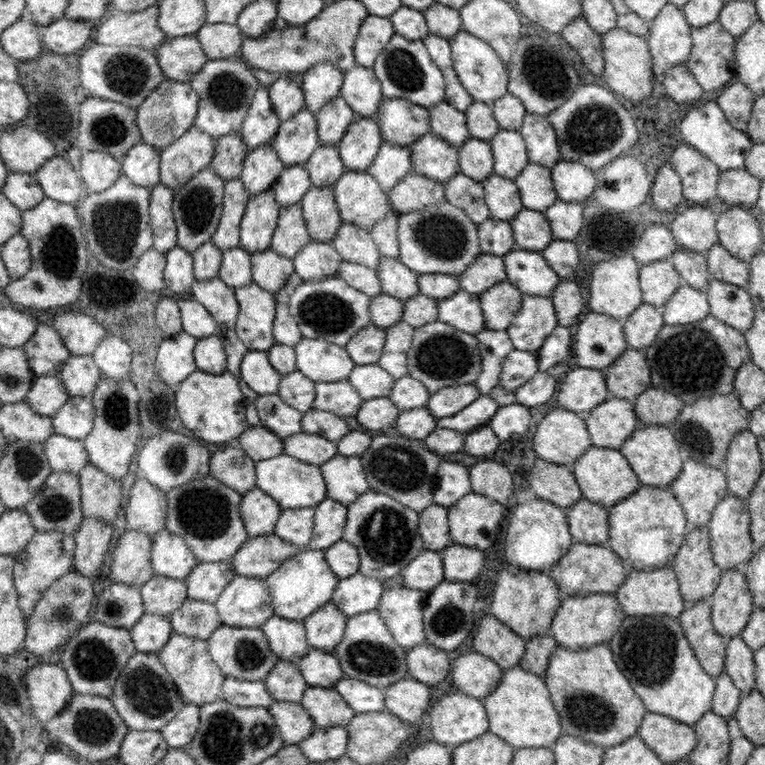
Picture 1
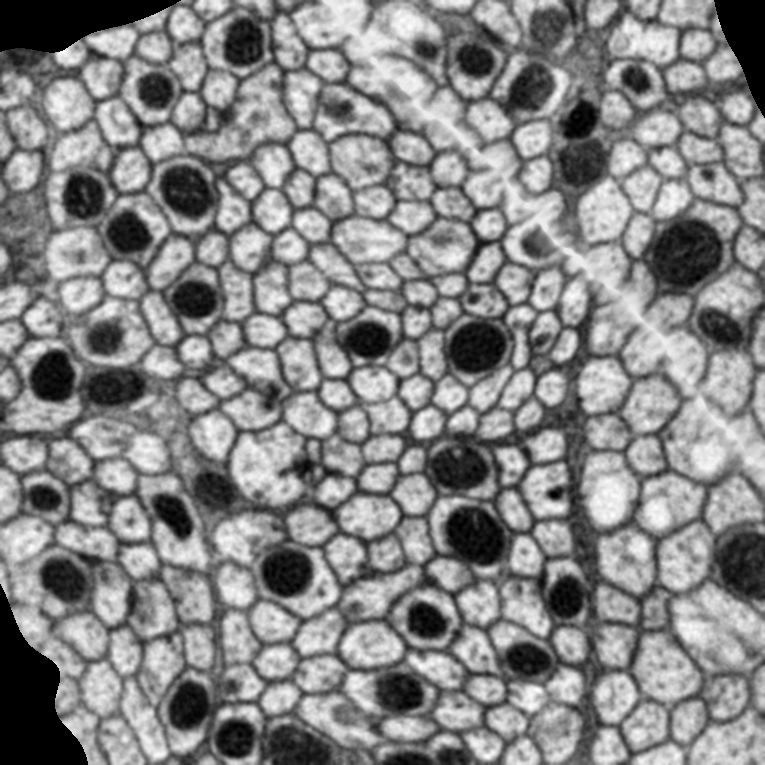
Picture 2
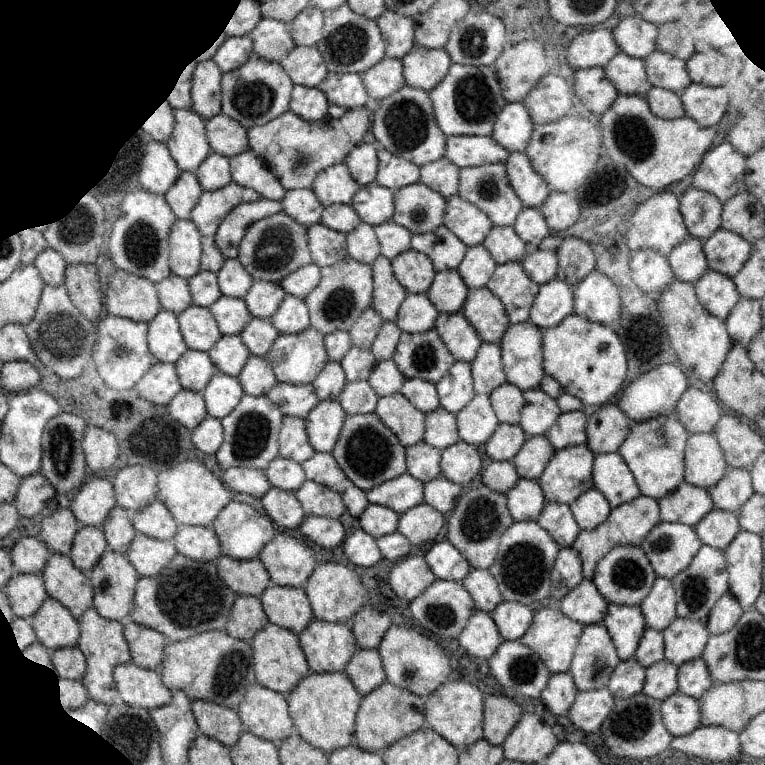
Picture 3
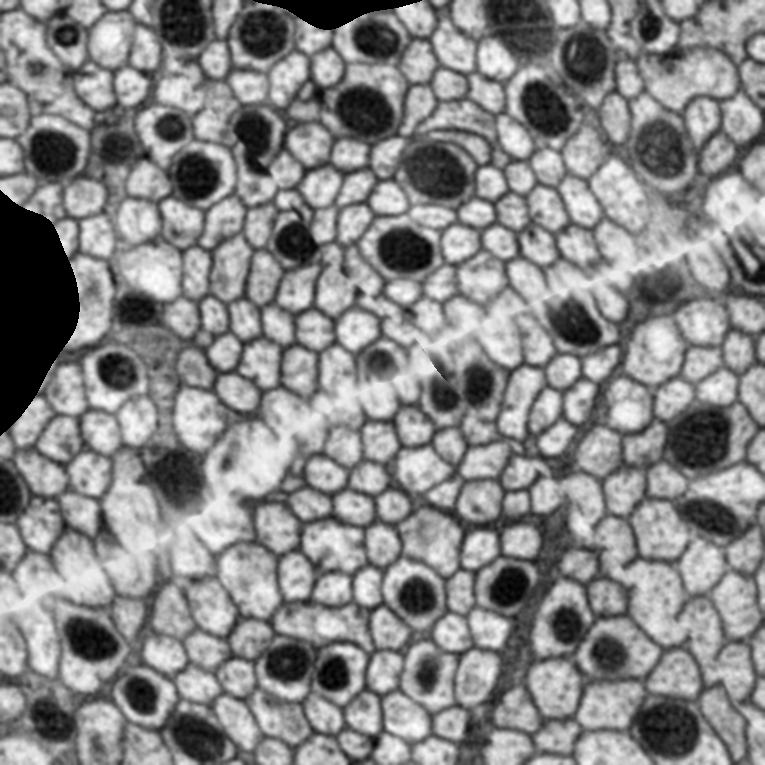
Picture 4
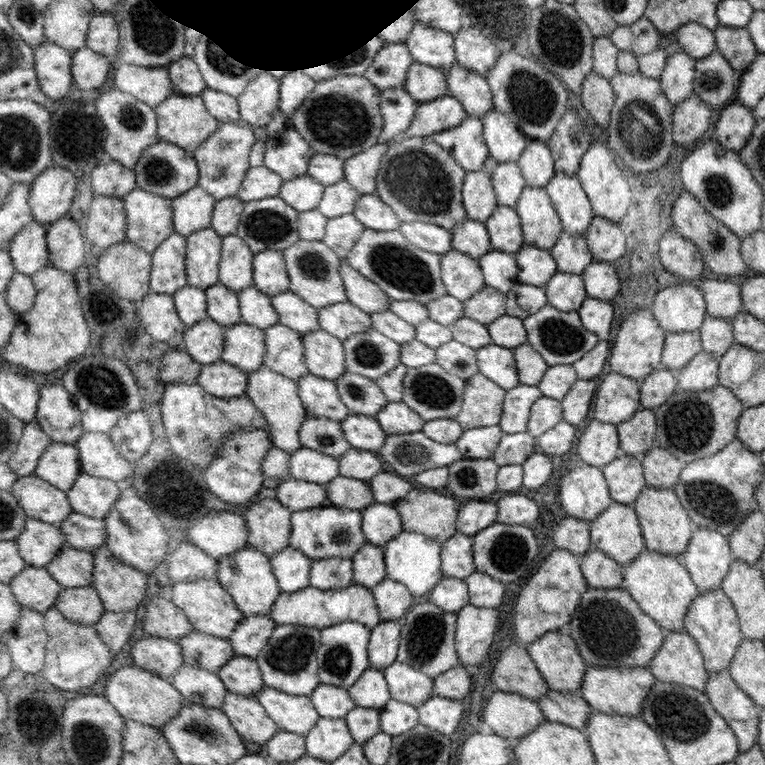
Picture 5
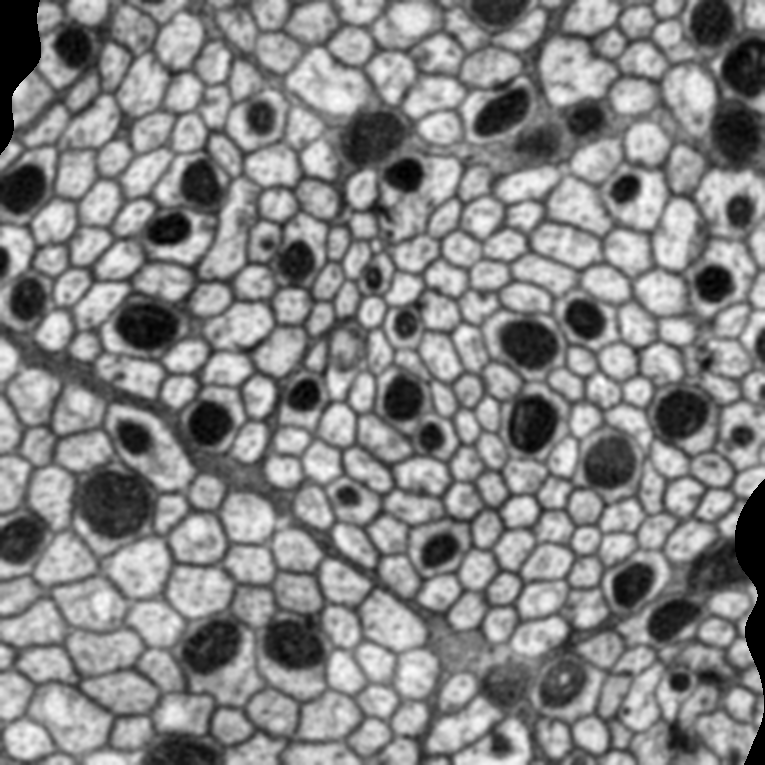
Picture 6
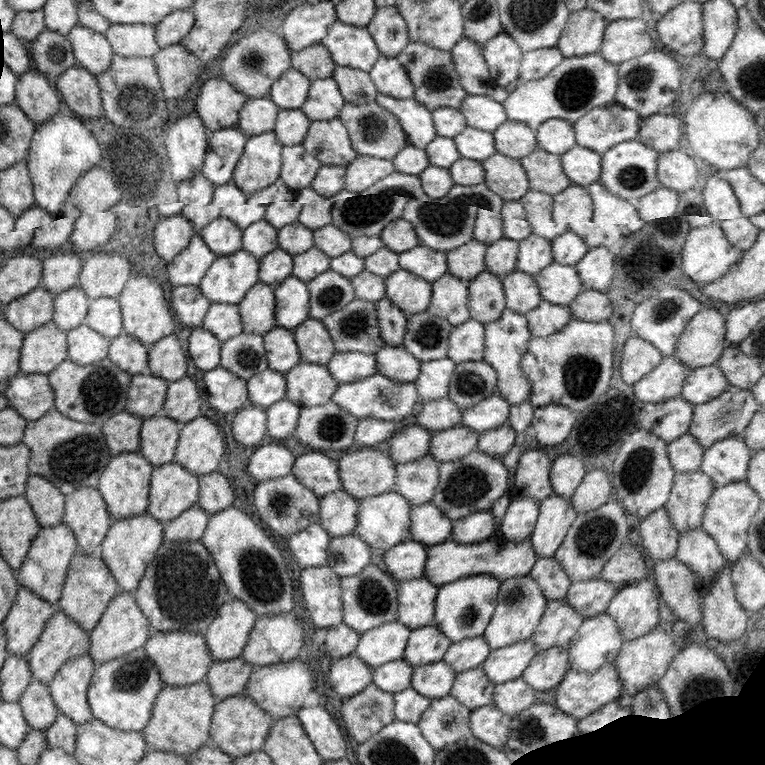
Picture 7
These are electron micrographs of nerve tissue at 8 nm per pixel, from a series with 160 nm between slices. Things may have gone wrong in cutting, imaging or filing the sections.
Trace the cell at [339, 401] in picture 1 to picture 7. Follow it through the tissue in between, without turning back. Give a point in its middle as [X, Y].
[433, 375]

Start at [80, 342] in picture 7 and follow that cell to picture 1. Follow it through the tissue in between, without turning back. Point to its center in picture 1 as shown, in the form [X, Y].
[690, 305]

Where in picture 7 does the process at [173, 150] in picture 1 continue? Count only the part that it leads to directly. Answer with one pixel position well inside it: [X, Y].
[581, 166]

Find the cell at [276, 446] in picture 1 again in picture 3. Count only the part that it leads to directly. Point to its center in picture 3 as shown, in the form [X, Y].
[568, 430]

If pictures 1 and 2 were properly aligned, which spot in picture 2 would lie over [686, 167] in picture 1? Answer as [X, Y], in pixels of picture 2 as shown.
[624, 74]

